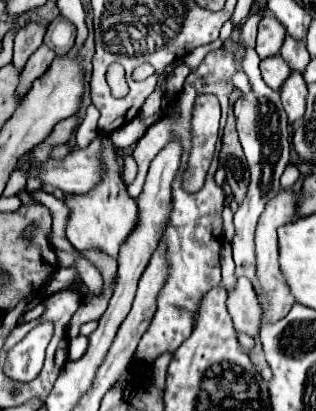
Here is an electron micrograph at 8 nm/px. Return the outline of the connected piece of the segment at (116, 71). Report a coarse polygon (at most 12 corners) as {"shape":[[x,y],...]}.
{"shape":[[120,64],[108,68],[108,84],[116,98],[128,94],[124,68]]}

